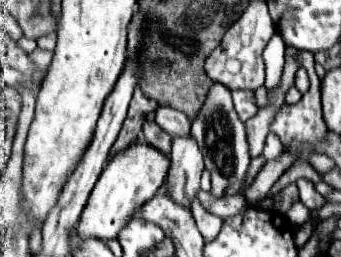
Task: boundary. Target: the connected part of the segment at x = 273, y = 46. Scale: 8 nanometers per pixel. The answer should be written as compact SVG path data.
M274 33L274 37L268 41L268 45L264 49L264 63L266 63L266 83L264 83L264 87L268 91L274 91L280 85L282 69L284 69L284 51L286 51L284 41L280 41L280 35Z

